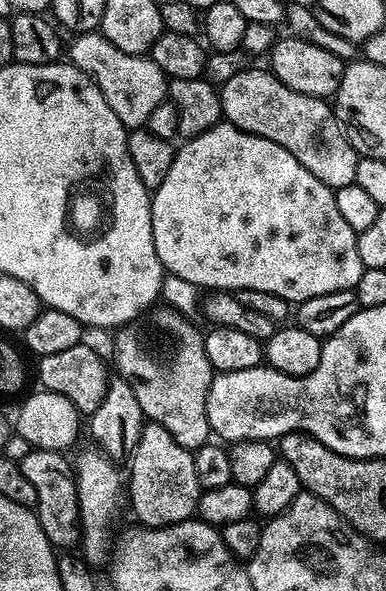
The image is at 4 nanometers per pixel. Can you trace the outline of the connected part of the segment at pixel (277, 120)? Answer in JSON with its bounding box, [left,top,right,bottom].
[219,67,360,191]

